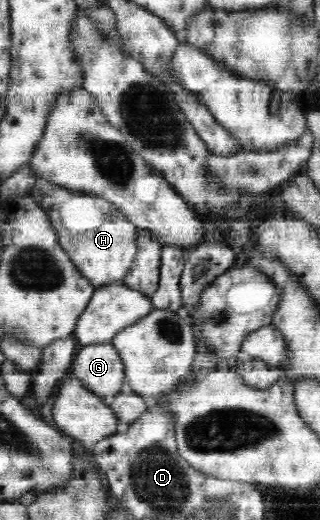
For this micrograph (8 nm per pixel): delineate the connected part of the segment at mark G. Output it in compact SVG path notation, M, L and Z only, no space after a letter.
M110 342L82 346L74 355L70 377L78 378L86 388L106 401L126 389L122 358Z

